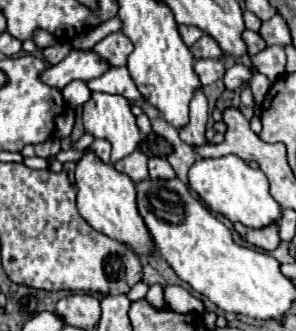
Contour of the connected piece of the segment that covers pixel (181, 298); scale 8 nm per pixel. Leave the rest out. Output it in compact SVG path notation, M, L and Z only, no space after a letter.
M168 285L164 289L164 301L166 307L176 313L200 313L200 309L204 309L202 301L198 301L184 287L178 285Z

